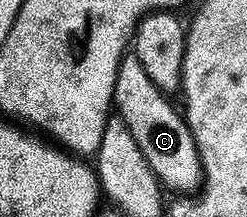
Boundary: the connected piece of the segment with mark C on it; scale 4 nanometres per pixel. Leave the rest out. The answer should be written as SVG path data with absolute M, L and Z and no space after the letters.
M126 53L119 65L116 77L116 85L113 93L113 108L115 114L125 123L127 130L138 145L139 151L147 161L151 173L155 175L157 181L168 192L176 193L174 195L188 195L193 192L192 189L192 169L194 173L194 146L192 143L192 133L188 129L185 118L174 111L168 103L167 97L146 75L142 68L142 63L134 53Z

